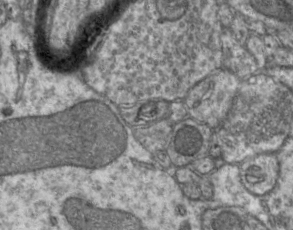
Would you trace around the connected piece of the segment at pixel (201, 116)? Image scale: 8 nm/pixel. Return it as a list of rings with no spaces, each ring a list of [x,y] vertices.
[[[221,68],[195,84],[184,98],[189,117],[216,130],[226,118],[241,79]]]

